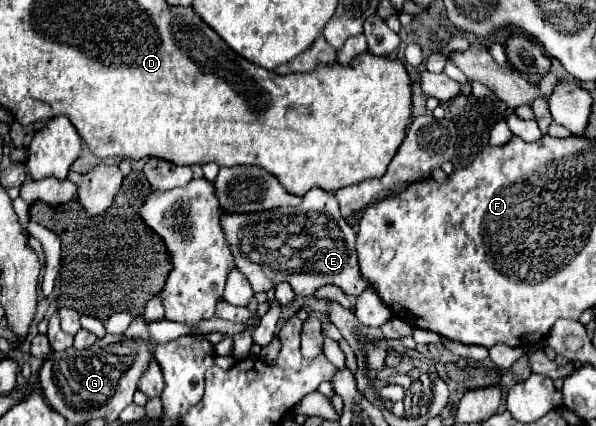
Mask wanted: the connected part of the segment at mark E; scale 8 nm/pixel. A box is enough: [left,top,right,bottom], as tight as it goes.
[222,189,364,297]

